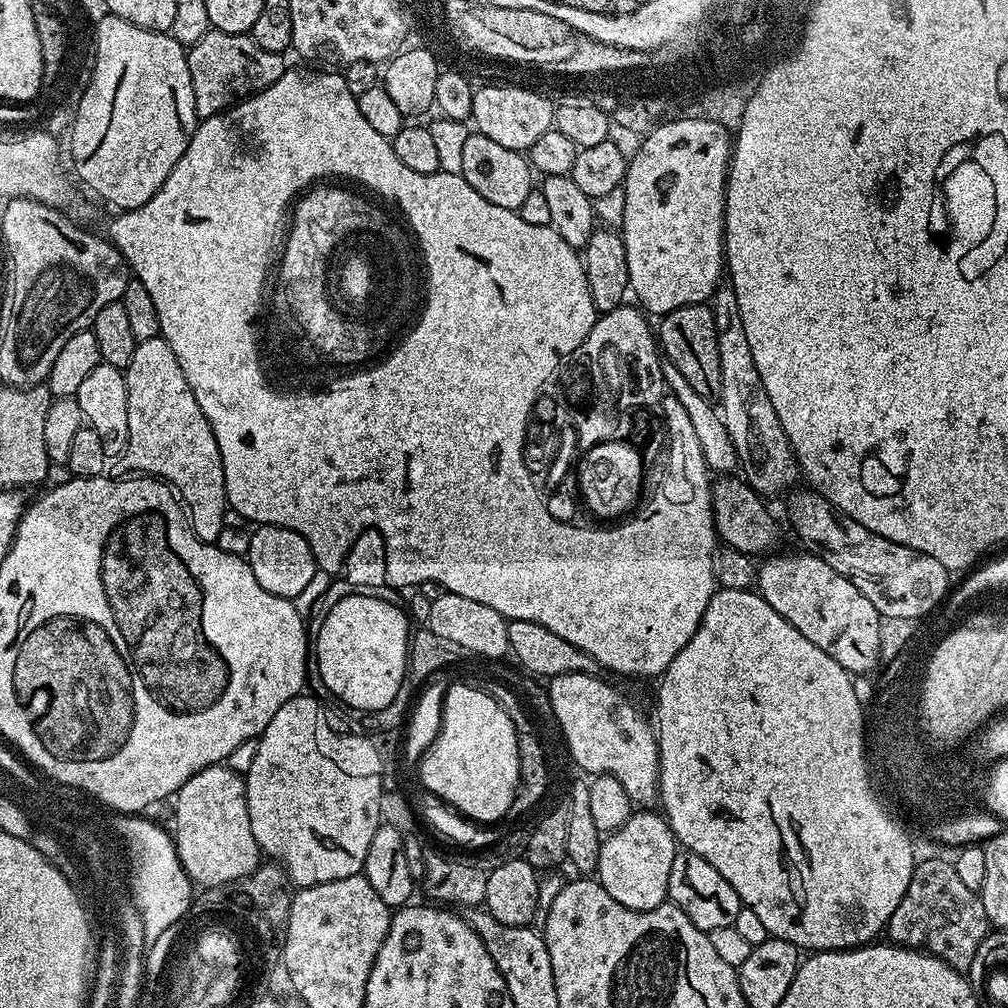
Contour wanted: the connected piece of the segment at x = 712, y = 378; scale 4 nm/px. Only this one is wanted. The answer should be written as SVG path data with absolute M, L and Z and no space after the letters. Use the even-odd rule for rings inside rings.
M707 303L682 306L659 317L658 348L663 359L678 366L682 378L686 378L686 382L690 382L698 394L709 398L719 397L722 366L718 366L718 334L714 330L712 310Z

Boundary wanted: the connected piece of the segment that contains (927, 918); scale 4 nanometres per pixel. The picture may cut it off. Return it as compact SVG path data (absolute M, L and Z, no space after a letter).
M921 859L912 872L910 886L906 886L906 894L902 894L902 902L898 902L894 914L890 914L886 936L891 943L931 952L956 971L967 973L969 966L974 962L974 954L978 954L978 946L986 939L989 931L990 925L986 918L986 910L980 901L980 893L970 890L970 886L965 886L960 881L955 863L951 859Z

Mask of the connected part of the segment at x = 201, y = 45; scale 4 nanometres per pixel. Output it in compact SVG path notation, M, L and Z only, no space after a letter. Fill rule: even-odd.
M210 30L188 49L190 86L194 86L194 110L200 120L249 100L262 90L274 86L286 71L285 57L278 52L262 50L248 34L226 34Z

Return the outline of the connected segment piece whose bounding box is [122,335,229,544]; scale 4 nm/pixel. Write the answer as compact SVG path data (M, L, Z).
M161 335L139 341L123 373L126 386L126 417L129 426L129 442L122 455L123 462L128 463L136 471L133 473L143 474L145 477L172 485L186 509L192 531L197 538L203 544L215 544L218 534L225 527L224 513L229 511L222 454L218 450L214 430L210 430L210 422L206 422L206 414L202 414L202 406L198 406L194 390L190 390L186 382L186 374L182 374L178 358L174 358L174 350L170 350L170 346Z

